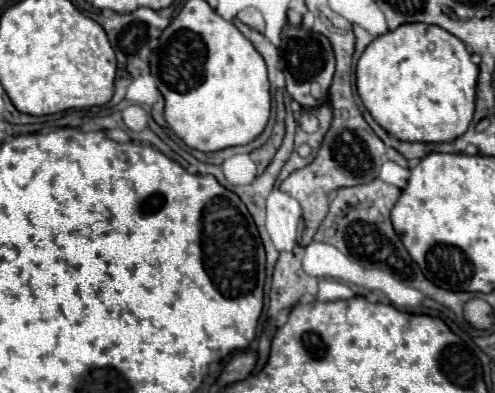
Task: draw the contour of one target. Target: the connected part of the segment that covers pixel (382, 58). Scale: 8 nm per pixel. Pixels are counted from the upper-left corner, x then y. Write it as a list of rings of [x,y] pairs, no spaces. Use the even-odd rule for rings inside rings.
[[[414,22],[414,24],[400,24],[396,30],[390,30],[378,38],[374,38],[364,54],[358,60],[356,66],[356,86],[358,86],[358,94],[366,106],[366,110],[372,114],[372,118],[390,134],[394,134],[398,140],[404,142],[452,142],[458,136],[462,136],[468,128],[468,124],[472,122],[474,116],[474,98],[476,98],[476,80],[478,80],[478,66],[470,60],[470,52],[466,48],[466,44],[462,40],[458,40],[454,34],[446,32],[444,28],[438,28],[434,24],[422,24],[422,22]]]

